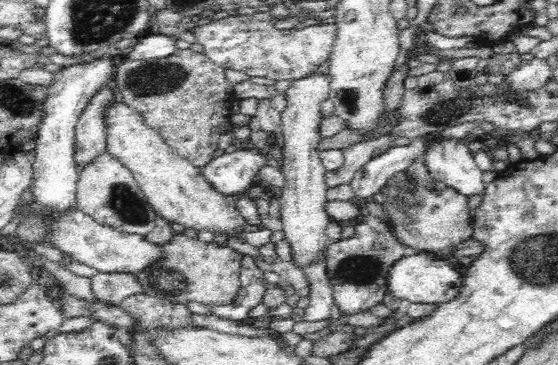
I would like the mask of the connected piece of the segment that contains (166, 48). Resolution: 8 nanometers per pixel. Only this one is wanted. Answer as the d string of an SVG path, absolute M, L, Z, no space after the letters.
M155 30L149 31L144 37L137 41L131 48L131 52L127 54L126 59L147 61L153 58L167 58L171 56L175 50L177 37L167 37Z

